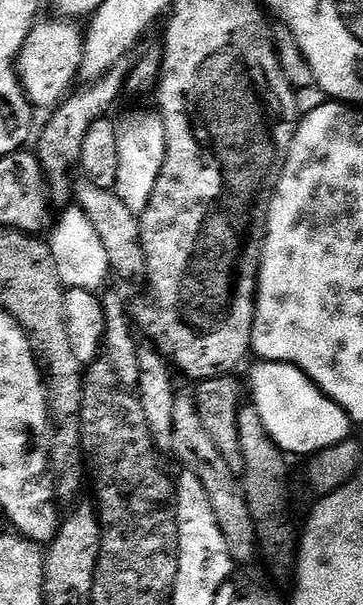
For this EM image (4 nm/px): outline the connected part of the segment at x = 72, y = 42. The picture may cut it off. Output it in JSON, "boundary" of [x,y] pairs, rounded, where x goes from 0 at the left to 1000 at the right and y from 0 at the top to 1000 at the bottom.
{"boundary":[[[182,30],[149,31],[99,38],[80,63],[69,63],[69,76],[58,76],[52,91],[52,132],[96,182],[149,182],[185,164],[201,145],[196,137],[209,137],[229,101],[231,48]]]}

